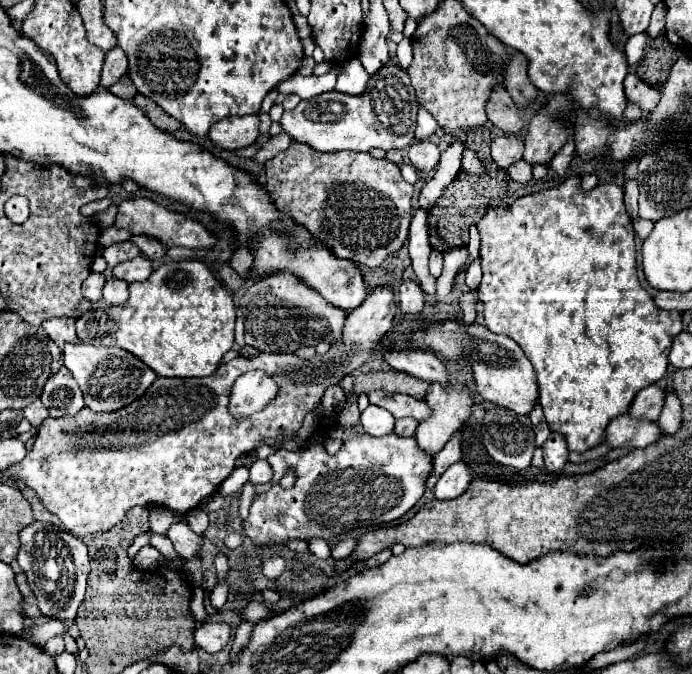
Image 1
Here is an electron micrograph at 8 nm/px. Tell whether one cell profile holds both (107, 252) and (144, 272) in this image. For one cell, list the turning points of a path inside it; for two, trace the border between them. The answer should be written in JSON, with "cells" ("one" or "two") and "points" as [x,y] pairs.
{"cells":"two","points":[[112,269],[116,267],[116,265],[119,265],[120,263],[125,263],[126,261],[131,261],[132,259],[139,257],[141,254]]}

